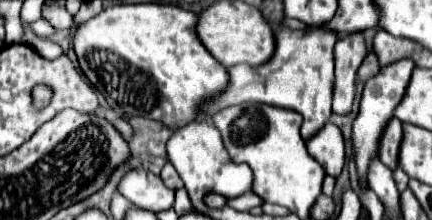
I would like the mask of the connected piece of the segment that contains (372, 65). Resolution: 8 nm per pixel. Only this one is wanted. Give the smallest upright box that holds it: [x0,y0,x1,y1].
[357,52,379,82]

